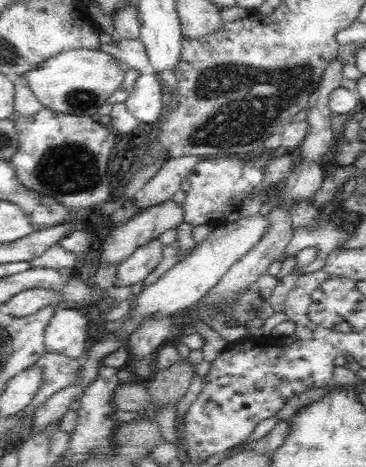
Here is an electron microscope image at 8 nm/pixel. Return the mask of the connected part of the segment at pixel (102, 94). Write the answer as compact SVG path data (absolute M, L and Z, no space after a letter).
M78 48L56 53L38 67L28 69L18 76L26 80L43 107L69 115L93 116L100 106L107 103L110 95L118 90L124 73L118 62L106 51Z

